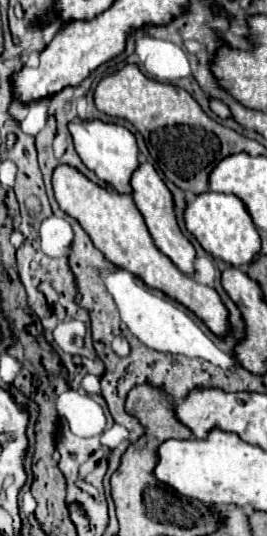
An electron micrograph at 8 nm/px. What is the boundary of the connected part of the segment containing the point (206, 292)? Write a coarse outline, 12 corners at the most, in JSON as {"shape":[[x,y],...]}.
{"shape":[[69,165],[55,199],[119,269],[183,303],[217,337],[219,293],[155,247],[131,195]]}

